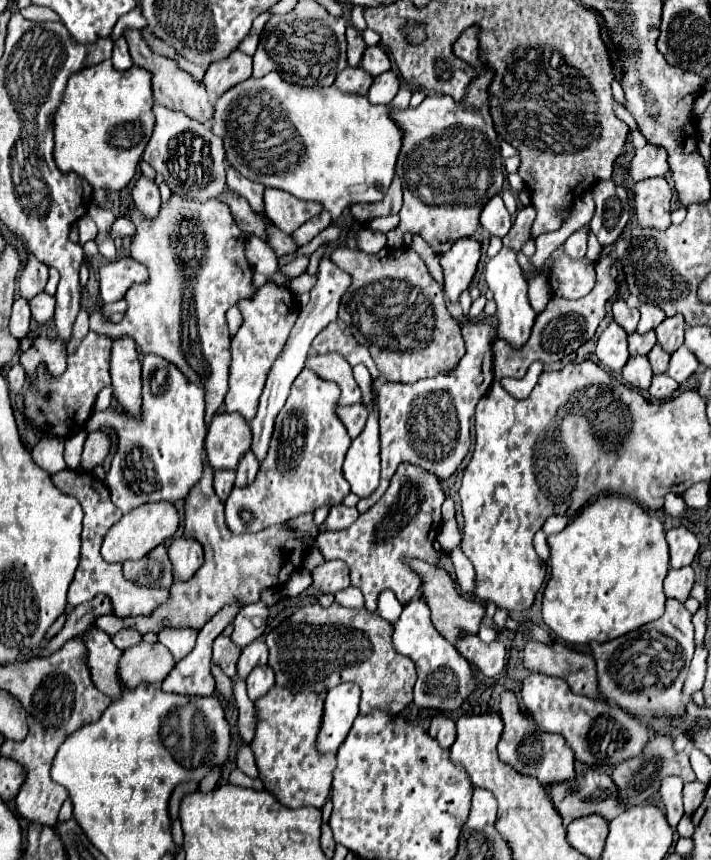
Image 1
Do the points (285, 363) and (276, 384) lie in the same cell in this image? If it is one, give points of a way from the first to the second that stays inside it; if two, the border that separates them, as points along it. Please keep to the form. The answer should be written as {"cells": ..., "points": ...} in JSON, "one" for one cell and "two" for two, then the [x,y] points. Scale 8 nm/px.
{"cells":"one","points":[[280,374]]}

